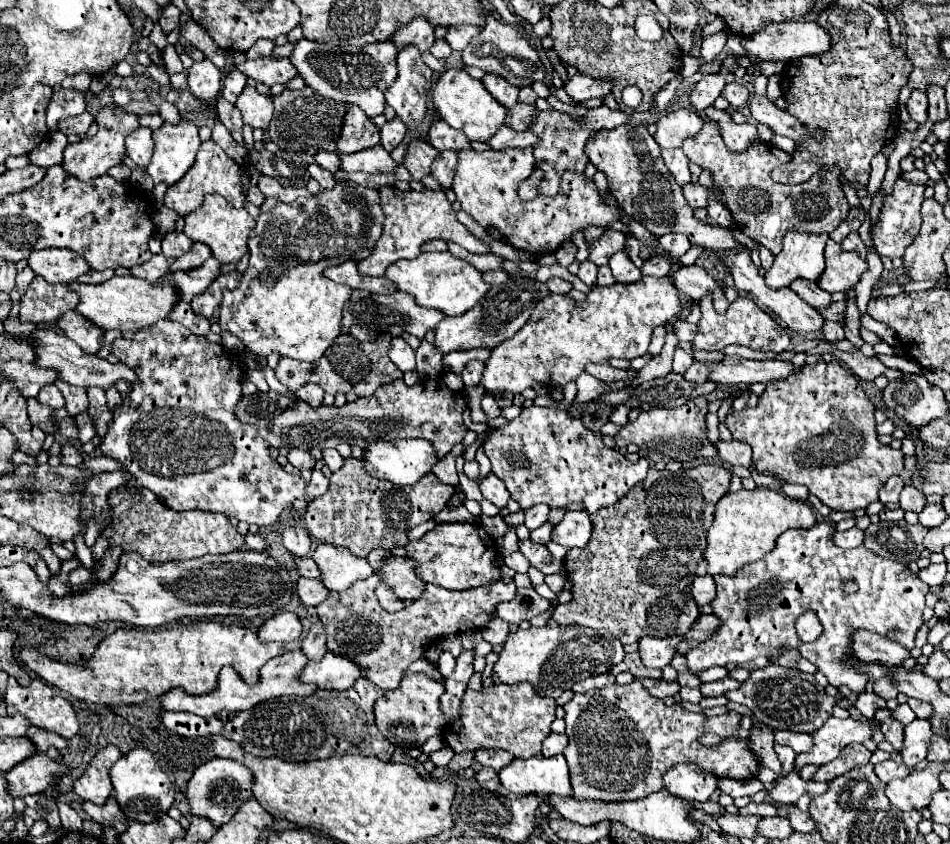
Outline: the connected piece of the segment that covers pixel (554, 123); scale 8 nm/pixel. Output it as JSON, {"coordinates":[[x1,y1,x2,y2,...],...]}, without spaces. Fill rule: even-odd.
{"coordinates":[[604,105,596,107,596,109,588,109,588,113,584,117,572,117,562,111,538,111,536,109,536,119,532,119,530,131,534,131,538,135,538,143,534,147,536,169,540,169,544,173,544,179,538,185,538,193,554,197,560,191,560,177,564,171,582,173,586,169,588,157,584,153,584,145,586,145,588,137,604,127,618,127,624,123,628,123,628,115,624,111,612,111]]}

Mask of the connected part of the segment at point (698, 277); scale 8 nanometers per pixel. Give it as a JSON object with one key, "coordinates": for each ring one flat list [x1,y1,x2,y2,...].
{"coordinates":[[696,265,680,267,674,273,674,283,682,293,692,297,694,301,700,301,704,293,712,293,714,307,718,313,722,313,730,305,730,301,724,297,724,291,716,285,716,281,702,267,696,267]]}

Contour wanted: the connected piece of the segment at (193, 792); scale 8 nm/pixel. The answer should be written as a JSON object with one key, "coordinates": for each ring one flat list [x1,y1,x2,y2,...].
{"coordinates":[[212,759,208,763,202,763,192,779,186,783,186,799,190,805,190,813,196,817,206,817,214,825,228,823,234,813,242,807,244,801,252,797,252,773,232,759]]}

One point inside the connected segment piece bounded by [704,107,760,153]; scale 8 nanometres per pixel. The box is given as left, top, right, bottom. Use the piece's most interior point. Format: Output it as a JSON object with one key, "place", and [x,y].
{"place":[737,137]}

